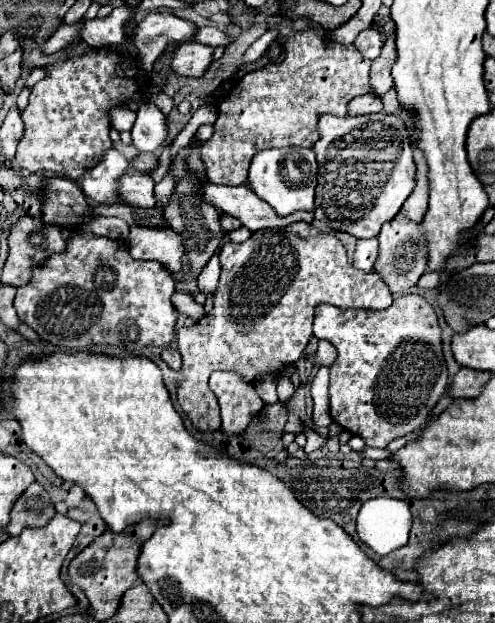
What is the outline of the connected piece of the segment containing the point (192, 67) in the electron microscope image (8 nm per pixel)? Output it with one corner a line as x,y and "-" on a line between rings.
182,42
176,46
174,60
172,60
172,70
180,76
190,76
190,78
200,78
212,64
212,54
214,48
196,44
196,42

